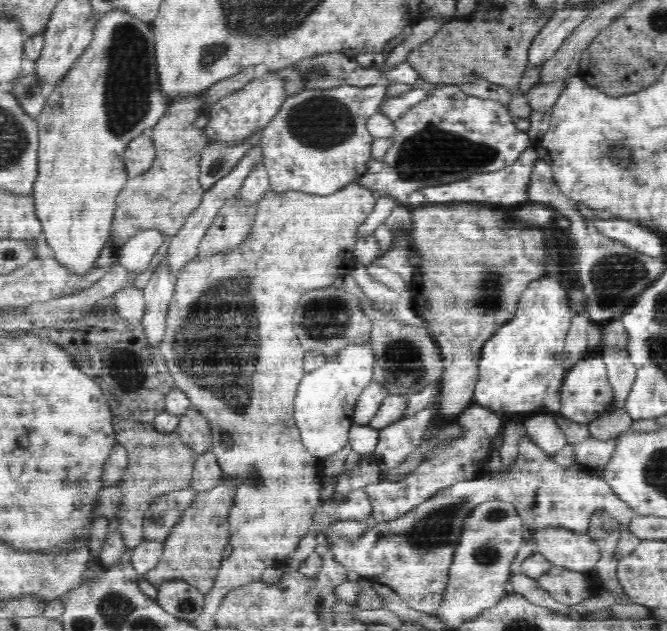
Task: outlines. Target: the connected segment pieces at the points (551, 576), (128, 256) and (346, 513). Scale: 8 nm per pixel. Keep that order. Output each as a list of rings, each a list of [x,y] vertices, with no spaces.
[[[554,564],[538,578],[537,582],[559,603],[568,606],[583,603],[603,590],[594,570],[578,572]]]
[[[152,228],[138,231],[134,235],[123,245],[117,262],[128,270],[140,270],[140,268],[145,270],[158,248],[162,246],[166,234]]]
[[[362,489],[354,490],[347,498],[347,503],[342,504],[340,508],[334,508],[332,499],[330,503],[326,503],[326,506],[322,510],[318,510],[316,514],[316,524],[318,529],[324,530],[326,522],[333,517],[340,517],[342,521],[352,521],[355,523],[373,523],[374,510],[366,497],[366,493]]]

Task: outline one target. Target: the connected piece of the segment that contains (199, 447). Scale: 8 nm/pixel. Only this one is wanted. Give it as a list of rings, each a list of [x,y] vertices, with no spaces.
[[[191,403],[188,410],[181,415],[175,431],[183,438],[184,444],[192,446],[196,453],[213,451],[208,419],[196,408],[195,404]]]

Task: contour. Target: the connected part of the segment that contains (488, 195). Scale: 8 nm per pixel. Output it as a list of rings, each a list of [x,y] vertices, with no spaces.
[[[530,148],[523,152],[512,164],[504,166],[494,172],[478,172],[472,176],[462,180],[445,184],[444,186],[430,187],[421,191],[427,196],[428,202],[433,203],[451,203],[458,202],[488,202],[489,204],[498,204],[499,206],[508,206],[508,204],[526,203],[526,186],[528,186],[528,178],[532,172],[532,166],[541,153],[535,148]]]

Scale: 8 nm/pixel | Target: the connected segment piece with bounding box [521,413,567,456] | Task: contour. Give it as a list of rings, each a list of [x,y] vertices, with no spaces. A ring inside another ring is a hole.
[[[556,414],[525,415],[521,420],[526,423],[530,435],[536,444],[542,446],[548,455],[553,456],[560,448],[567,444],[563,430],[556,422]]]

